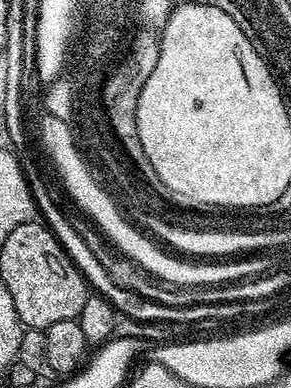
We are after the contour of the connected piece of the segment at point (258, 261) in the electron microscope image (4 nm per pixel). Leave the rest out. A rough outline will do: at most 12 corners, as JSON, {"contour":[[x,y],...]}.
{"contour":[[39,119],[39,139],[70,201],[118,253],[169,286],[269,273],[255,255],[192,261],[166,251],[95,179],[72,124]]}

